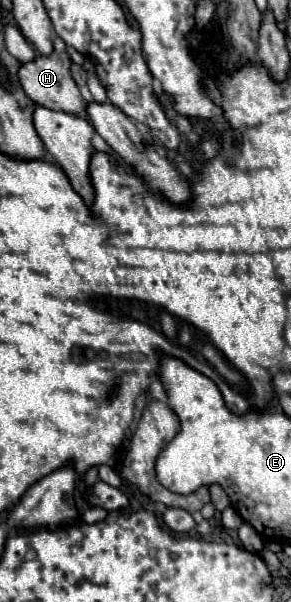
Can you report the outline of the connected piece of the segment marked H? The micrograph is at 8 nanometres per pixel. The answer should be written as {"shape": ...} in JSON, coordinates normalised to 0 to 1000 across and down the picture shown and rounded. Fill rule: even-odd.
{"shape":[[[196,61],[182,68],[186,85],[175,91],[120,91],[113,101],[72,105],[65,111],[65,138],[79,145],[79,151],[93,154],[100,164],[113,164],[120,171],[168,178],[168,181],[196,181],[196,184],[230,184],[230,188],[278,188],[299,174],[299,168],[278,161],[258,135],[237,125],[237,91],[230,91],[230,75],[220,68]]]}

